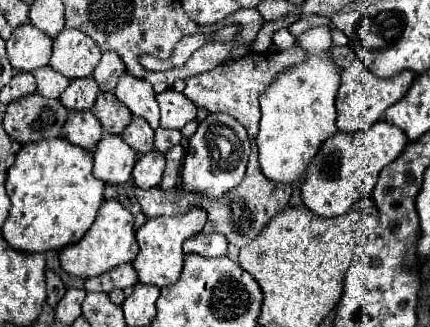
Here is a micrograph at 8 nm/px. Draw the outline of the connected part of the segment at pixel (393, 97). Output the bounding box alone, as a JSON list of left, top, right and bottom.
[330,46,414,133]

